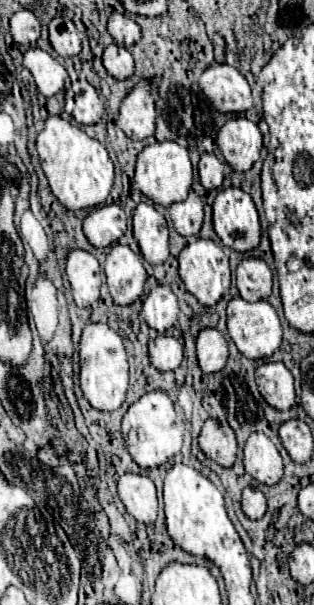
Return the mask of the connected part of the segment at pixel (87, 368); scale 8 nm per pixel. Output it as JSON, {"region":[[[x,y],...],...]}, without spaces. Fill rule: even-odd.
{"region":[[[86,324],[79,344],[79,357],[79,381],[84,398],[100,412],[118,410],[128,390],[128,360],[122,338],[108,324]]]}

